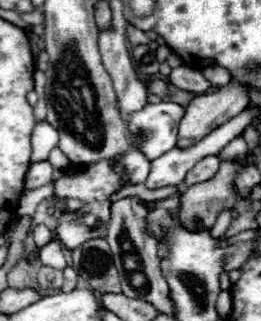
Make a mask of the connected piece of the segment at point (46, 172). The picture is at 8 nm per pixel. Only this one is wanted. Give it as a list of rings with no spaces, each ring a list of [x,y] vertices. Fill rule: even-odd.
[[[40,161],[40,163],[32,163],[28,169],[28,181],[26,181],[26,189],[38,189],[42,185],[52,183],[52,171],[54,167],[48,161]]]

